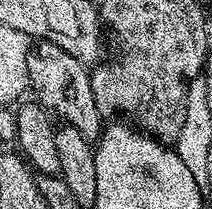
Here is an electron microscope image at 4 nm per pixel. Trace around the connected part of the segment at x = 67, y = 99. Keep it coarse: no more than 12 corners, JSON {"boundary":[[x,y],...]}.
{"boundary":[[38,40],[28,76],[55,119],[97,139],[104,116],[87,63]]}

